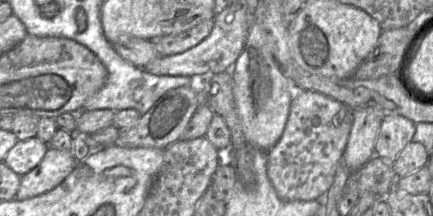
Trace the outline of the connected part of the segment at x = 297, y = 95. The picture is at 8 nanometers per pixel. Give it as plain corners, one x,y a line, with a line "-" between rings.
294,91
283,134
267,151
267,175
282,200
316,200
329,189
352,124
353,111
342,102
316,91

